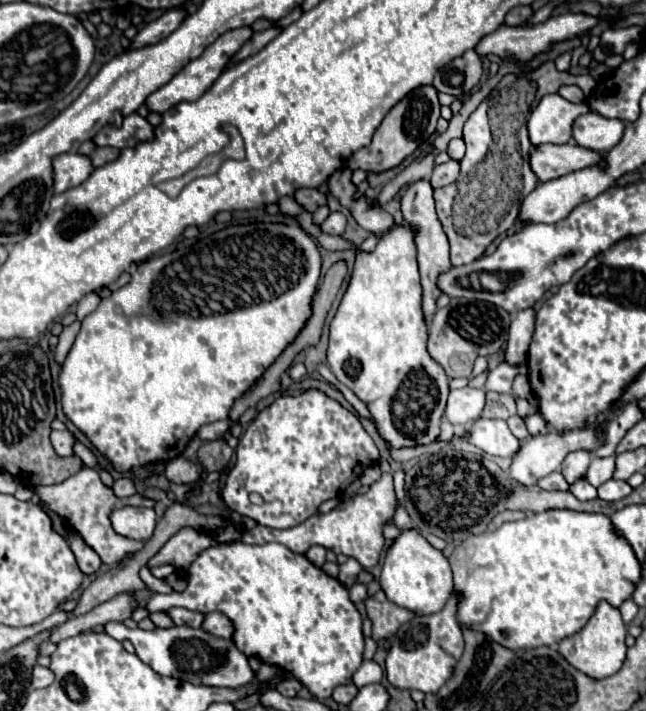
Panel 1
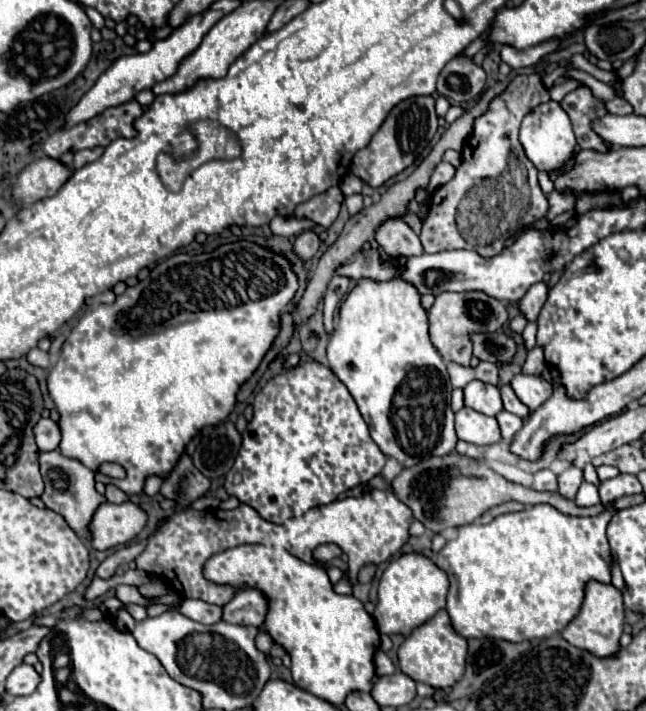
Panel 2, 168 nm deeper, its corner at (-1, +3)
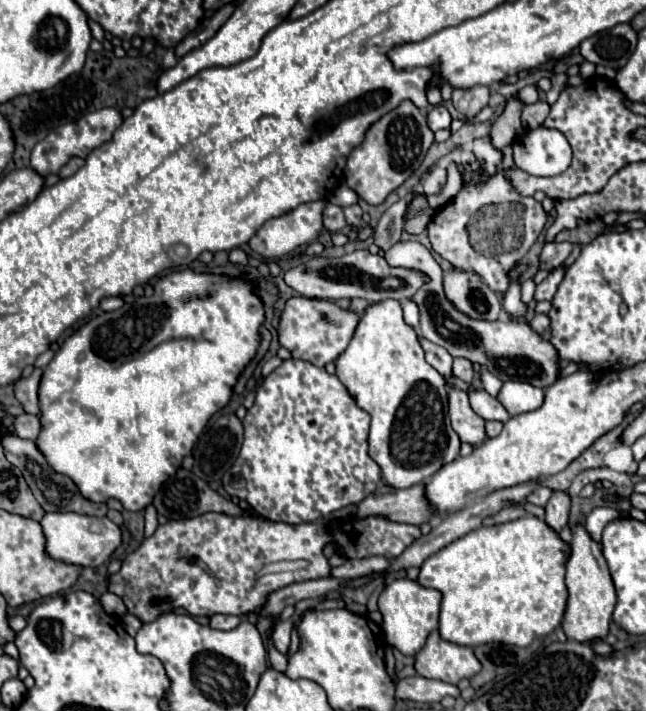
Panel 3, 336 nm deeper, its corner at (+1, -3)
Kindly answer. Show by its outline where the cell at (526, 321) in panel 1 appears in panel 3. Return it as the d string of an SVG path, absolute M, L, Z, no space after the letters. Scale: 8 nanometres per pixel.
M555 268L555 270L535 288L535 300L537 300L537 302L541 302L541 300L551 300L553 294L557 292L557 286L559 286L561 280L563 280L563 274L565 274L563 268Z

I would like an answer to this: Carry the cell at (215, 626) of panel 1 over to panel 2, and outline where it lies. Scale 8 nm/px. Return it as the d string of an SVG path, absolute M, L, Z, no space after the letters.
M257 588L241 590L233 600L223 606L223 620L229 624L245 624L261 628L267 616L267 596Z

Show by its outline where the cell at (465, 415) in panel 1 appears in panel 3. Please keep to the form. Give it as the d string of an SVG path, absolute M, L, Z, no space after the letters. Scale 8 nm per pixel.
M483 388L471 390L469 402L471 402L473 412L479 414L483 420L499 420L499 422L509 420L509 414L507 414L507 410L503 410L503 404L497 398L489 396Z

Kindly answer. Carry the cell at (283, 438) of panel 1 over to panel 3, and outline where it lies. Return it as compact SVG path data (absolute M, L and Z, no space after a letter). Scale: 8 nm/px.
M283 360L257 390L255 404L243 420L245 440L223 488L229 496L249 502L253 512L273 522L315 522L349 504L359 504L381 482L381 470L367 454L369 414L363 412L335 374L305 360Z

